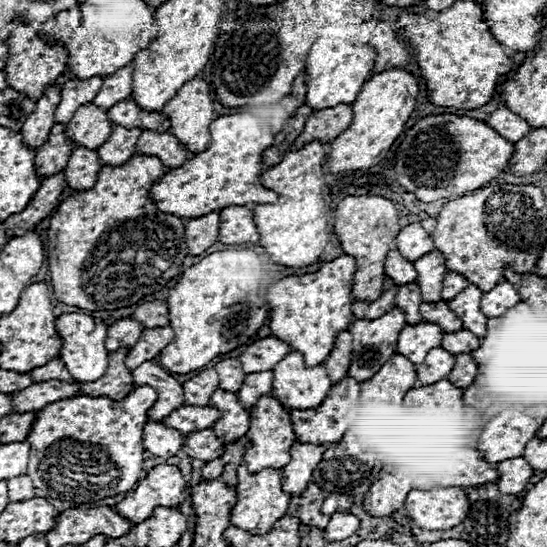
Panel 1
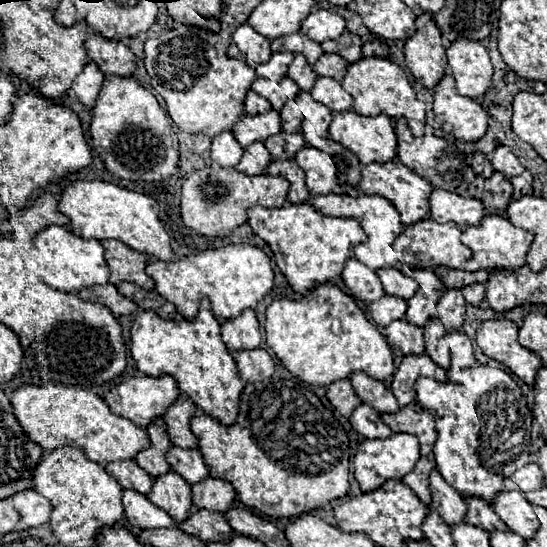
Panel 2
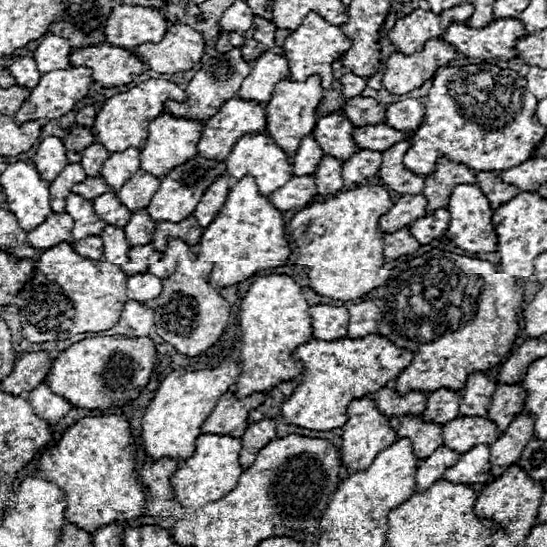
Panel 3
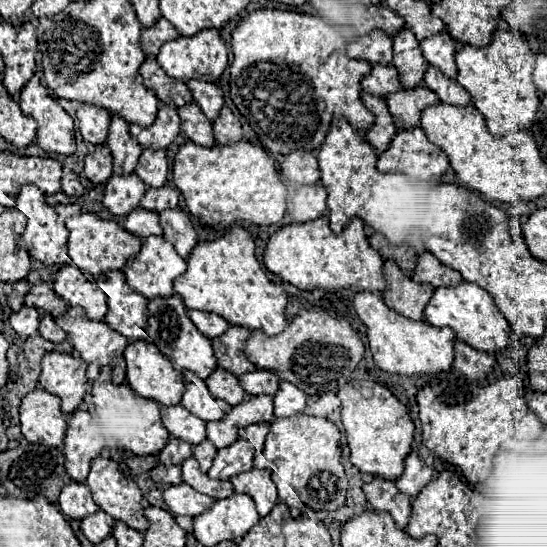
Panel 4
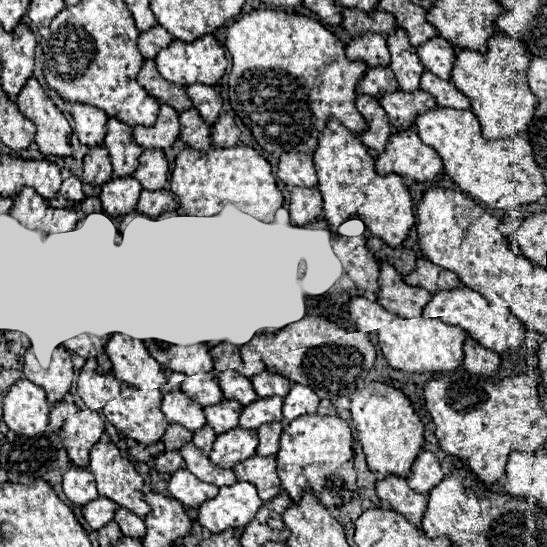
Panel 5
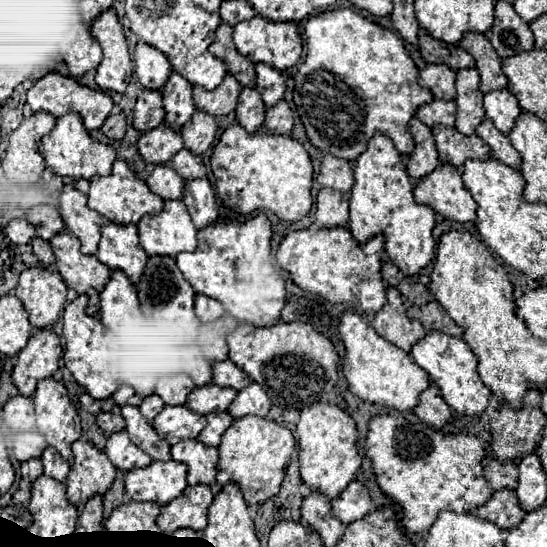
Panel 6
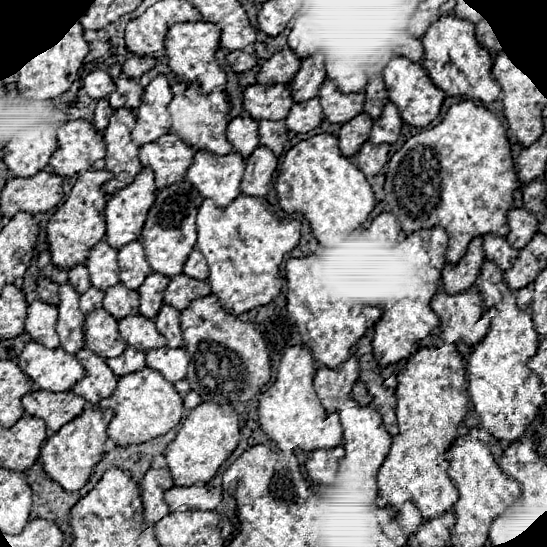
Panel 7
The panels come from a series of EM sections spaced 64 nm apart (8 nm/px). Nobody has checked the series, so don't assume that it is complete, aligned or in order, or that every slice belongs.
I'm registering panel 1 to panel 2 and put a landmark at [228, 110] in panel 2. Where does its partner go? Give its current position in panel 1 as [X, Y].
[451, 256]

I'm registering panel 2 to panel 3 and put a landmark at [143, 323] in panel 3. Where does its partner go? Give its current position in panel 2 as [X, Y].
[193, 161]

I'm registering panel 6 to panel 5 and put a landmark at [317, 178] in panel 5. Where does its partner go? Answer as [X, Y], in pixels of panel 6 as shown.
[352, 194]

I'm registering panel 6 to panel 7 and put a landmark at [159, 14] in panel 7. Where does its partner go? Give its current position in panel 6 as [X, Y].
[24, 135]

